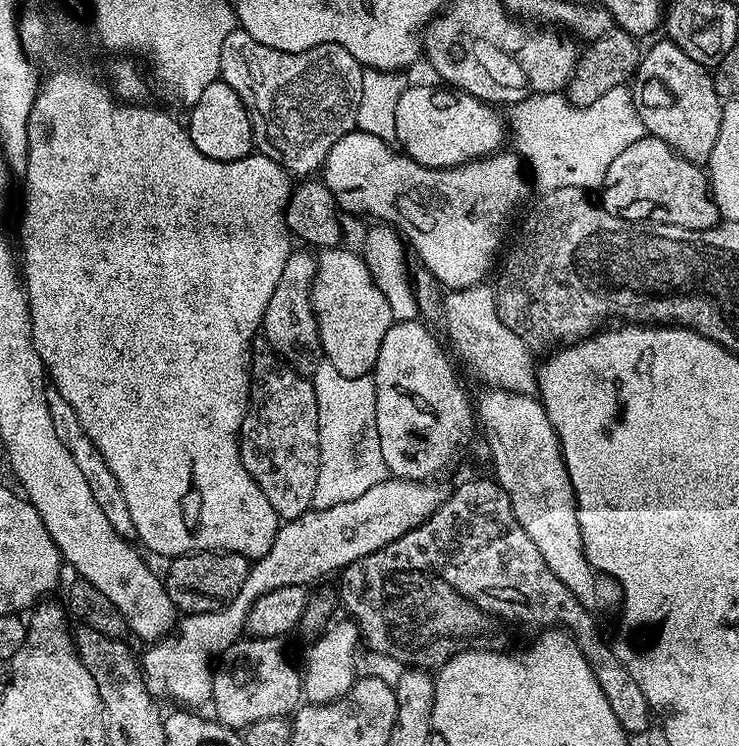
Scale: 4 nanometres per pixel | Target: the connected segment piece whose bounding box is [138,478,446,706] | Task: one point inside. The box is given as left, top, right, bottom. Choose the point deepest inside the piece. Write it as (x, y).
(322, 540)

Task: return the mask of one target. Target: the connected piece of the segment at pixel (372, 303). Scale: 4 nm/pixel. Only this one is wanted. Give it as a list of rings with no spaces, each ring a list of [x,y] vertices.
[[[347,246],[325,248],[316,256],[316,277],[312,280],[312,309],[320,335],[323,359],[347,376],[366,376],[376,367],[382,338],[392,325],[390,302],[378,290],[363,255]]]

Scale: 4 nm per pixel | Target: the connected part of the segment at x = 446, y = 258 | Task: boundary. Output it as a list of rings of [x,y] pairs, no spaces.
[[[357,130],[334,142],[324,160],[322,179],[338,194],[339,207],[345,213],[369,212],[376,216],[372,218],[395,228],[410,245],[411,251],[420,255],[424,263],[421,265],[428,273],[445,289],[455,290],[479,285],[485,279],[483,276],[491,270],[496,255],[497,260],[501,255],[500,243],[508,232],[508,219],[523,202],[524,191],[528,188],[523,171],[521,157],[512,150],[493,152],[491,156],[469,160],[456,168],[427,168],[405,156],[389,141]]]

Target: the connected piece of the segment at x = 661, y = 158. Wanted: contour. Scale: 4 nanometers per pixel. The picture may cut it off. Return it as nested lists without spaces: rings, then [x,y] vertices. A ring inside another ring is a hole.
[[[647,134],[633,145],[626,146],[626,150],[610,162],[598,200],[612,216],[633,222],[706,230],[722,220],[705,169],[677,154],[669,144],[662,142],[662,138]]]

